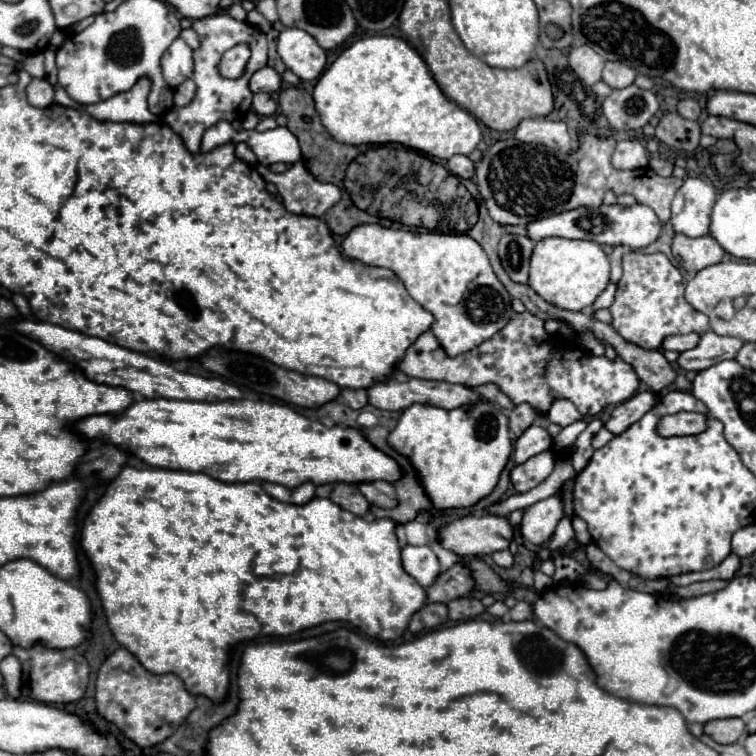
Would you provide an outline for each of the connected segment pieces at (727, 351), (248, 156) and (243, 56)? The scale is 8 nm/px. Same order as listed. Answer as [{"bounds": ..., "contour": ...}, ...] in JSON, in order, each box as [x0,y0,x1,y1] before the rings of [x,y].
[{"bounds":[678,332,744,370],"contour":[[[706,332],[702,334],[696,348],[680,354],[678,364],[684,370],[706,370],[720,360],[732,360],[742,346],[744,342],[740,338],[718,336],[716,332]]]},{"bounds":[236,142,258,166],"contour":[[[240,142],[238,146],[236,146],[236,156],[238,156],[240,160],[244,160],[244,162],[248,162],[250,166],[256,166],[256,164],[258,164],[258,160],[256,160],[256,156],[252,154],[252,150],[250,150],[250,148],[246,146],[246,144],[242,144],[242,142]]]},{"bounds":[220,44,250,78],"contour":[[[238,44],[224,52],[220,60],[220,74],[224,78],[240,78],[246,72],[246,64],[250,60],[250,48],[246,44]]]}]

